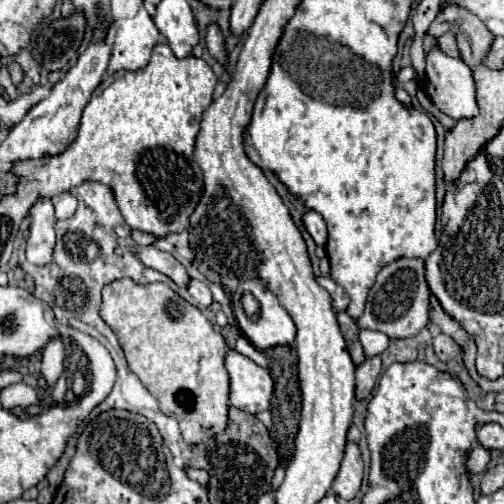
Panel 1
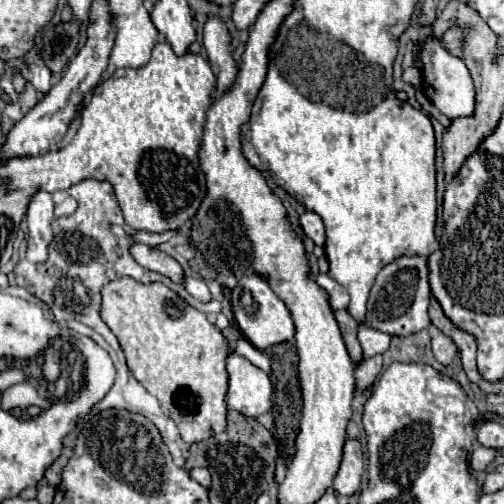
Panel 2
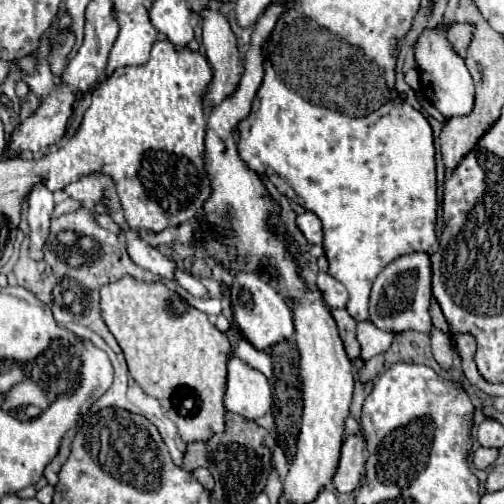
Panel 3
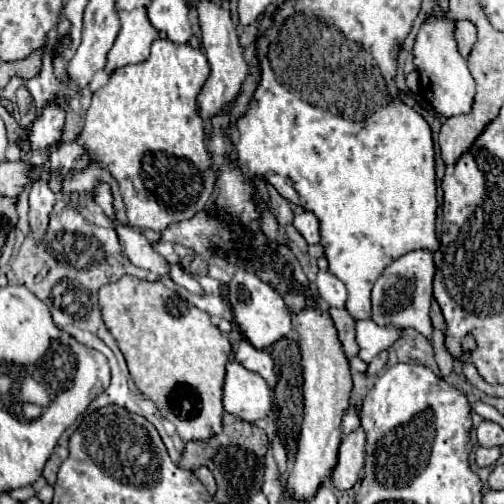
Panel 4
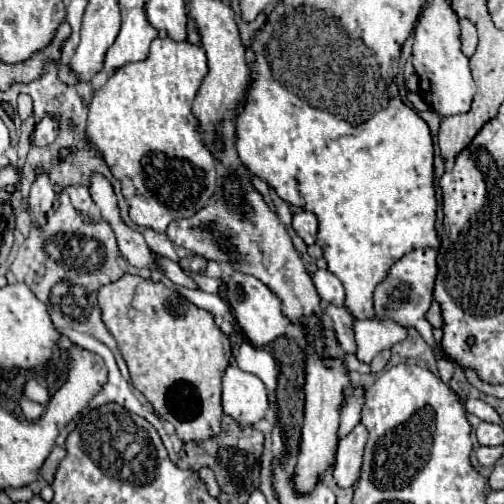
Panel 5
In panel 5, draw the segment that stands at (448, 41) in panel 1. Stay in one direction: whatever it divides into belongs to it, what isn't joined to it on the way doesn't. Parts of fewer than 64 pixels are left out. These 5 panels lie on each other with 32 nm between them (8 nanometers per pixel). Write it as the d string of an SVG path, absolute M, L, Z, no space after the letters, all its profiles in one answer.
M460 20L460 40L462 40L462 52L470 58L472 52L476 50L478 44L478 36L476 36L476 28L470 20Z

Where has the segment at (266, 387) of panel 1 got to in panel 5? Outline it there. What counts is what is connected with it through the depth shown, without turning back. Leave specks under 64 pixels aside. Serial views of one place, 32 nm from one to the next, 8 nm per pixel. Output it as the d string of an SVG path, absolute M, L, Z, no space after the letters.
M230 364L222 380L222 406L240 426L256 424L270 408L268 390L258 376Z

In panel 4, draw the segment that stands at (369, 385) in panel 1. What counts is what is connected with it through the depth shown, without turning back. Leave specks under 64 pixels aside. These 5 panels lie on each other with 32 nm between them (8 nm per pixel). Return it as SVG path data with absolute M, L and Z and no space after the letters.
M382 352L380 356L376 356L376 358L368 364L368 370L366 370L364 374L366 374L366 376L374 376L374 374L378 374L378 372L384 368L386 358L388 358L388 352Z

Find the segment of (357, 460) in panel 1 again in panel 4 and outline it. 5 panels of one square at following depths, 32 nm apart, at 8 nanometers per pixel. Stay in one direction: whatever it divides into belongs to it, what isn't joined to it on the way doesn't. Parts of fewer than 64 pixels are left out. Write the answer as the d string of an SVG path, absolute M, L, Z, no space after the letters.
M362 428L342 438L338 464L332 472L332 482L338 490L350 490L360 480L360 472L364 468L364 444L366 434Z

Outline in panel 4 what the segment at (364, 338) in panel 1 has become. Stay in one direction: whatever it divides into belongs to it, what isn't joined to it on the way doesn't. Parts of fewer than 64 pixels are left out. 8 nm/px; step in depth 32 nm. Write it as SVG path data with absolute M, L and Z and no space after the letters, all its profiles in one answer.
M360 320L360 322L356 322L356 342L360 346L358 356L364 362L370 362L382 350L388 350L400 336L402 336L402 332L394 326L380 328L372 320Z

